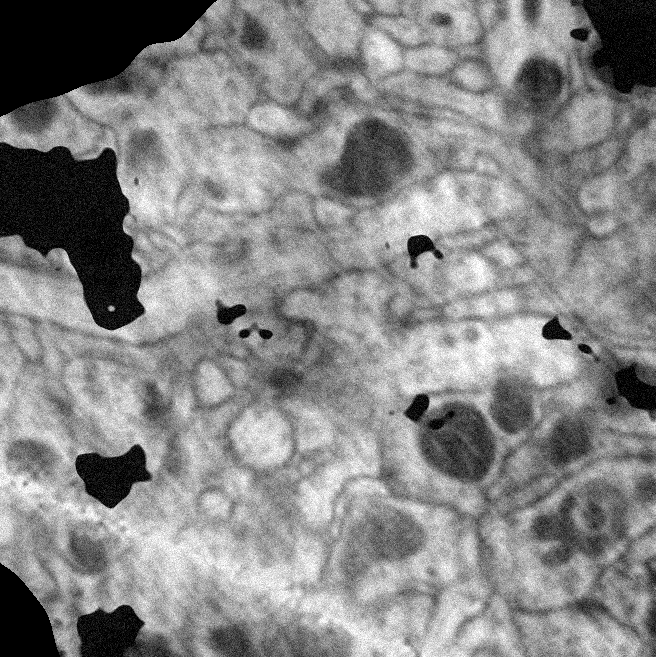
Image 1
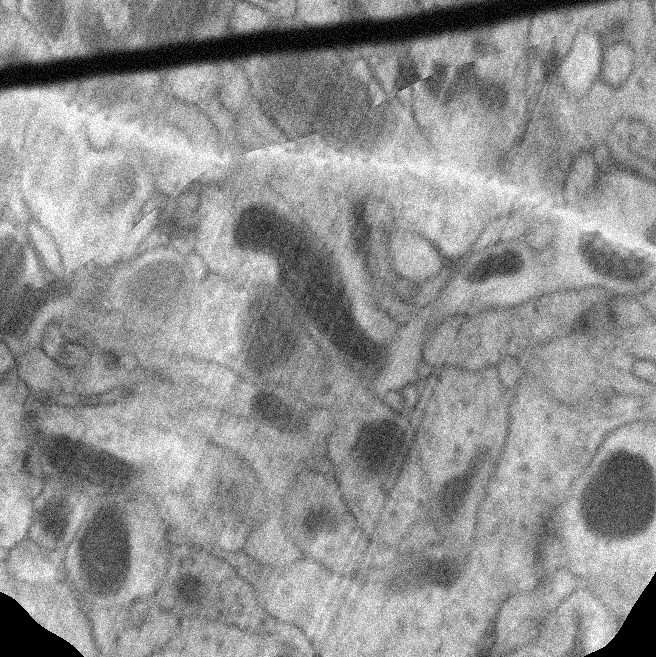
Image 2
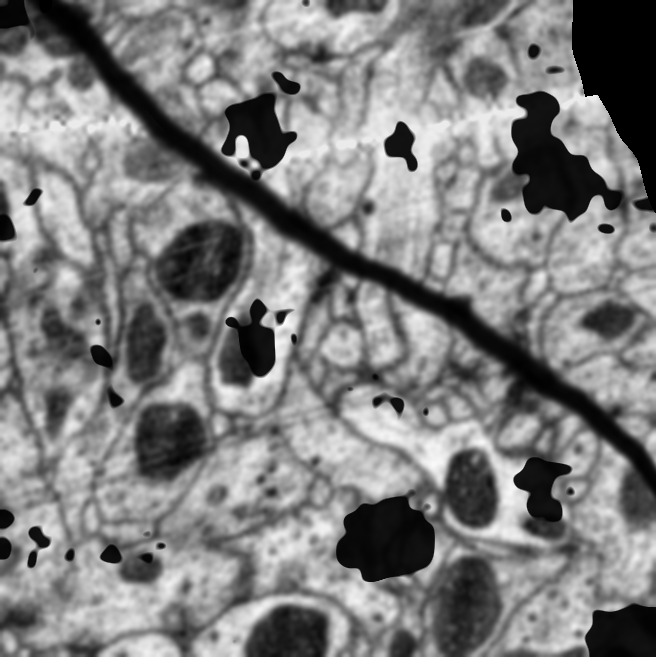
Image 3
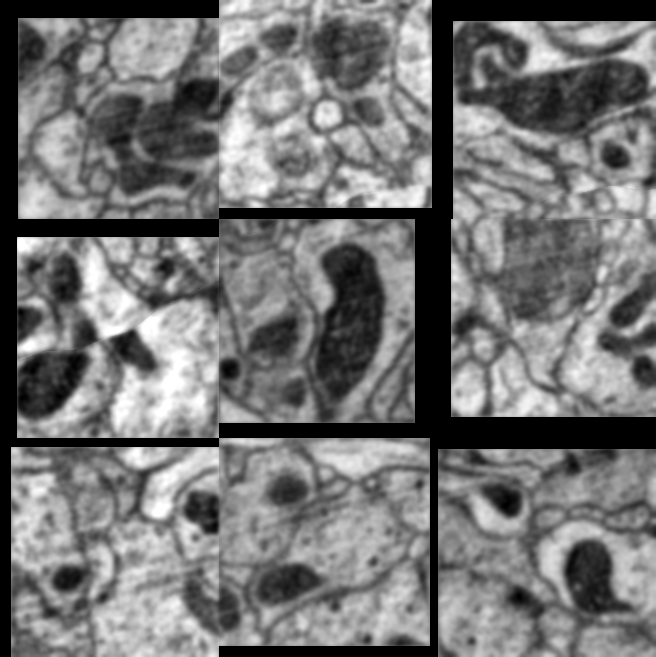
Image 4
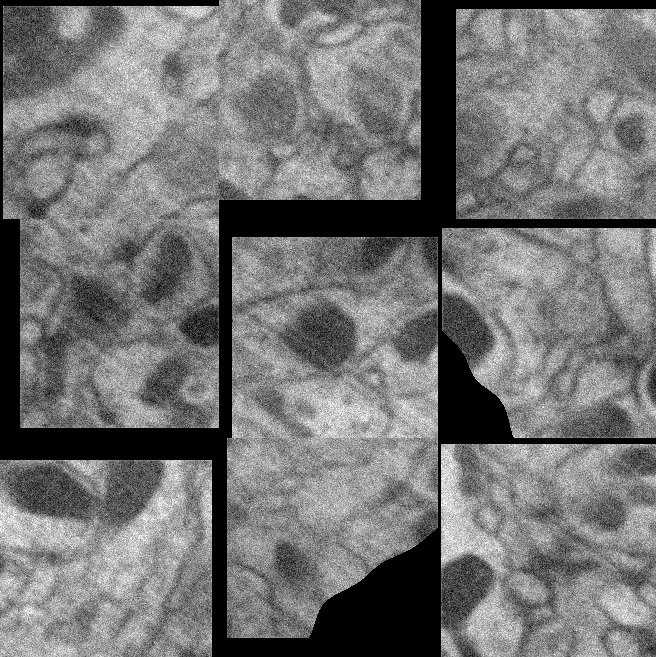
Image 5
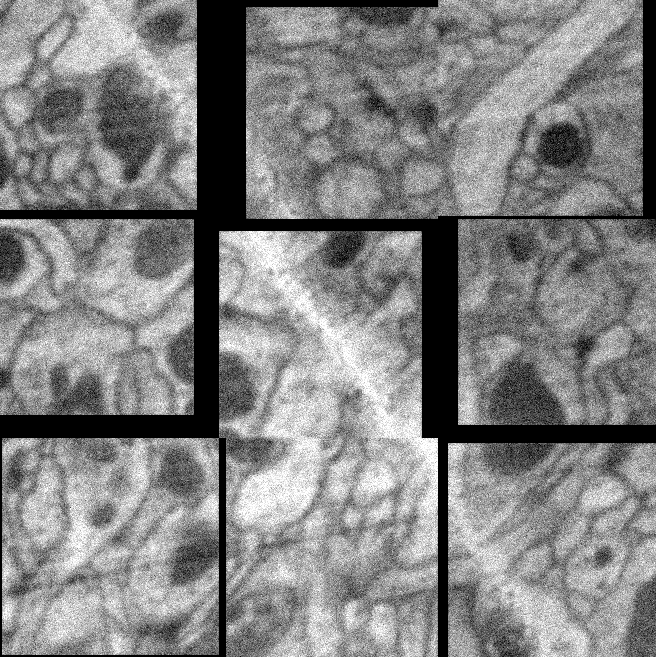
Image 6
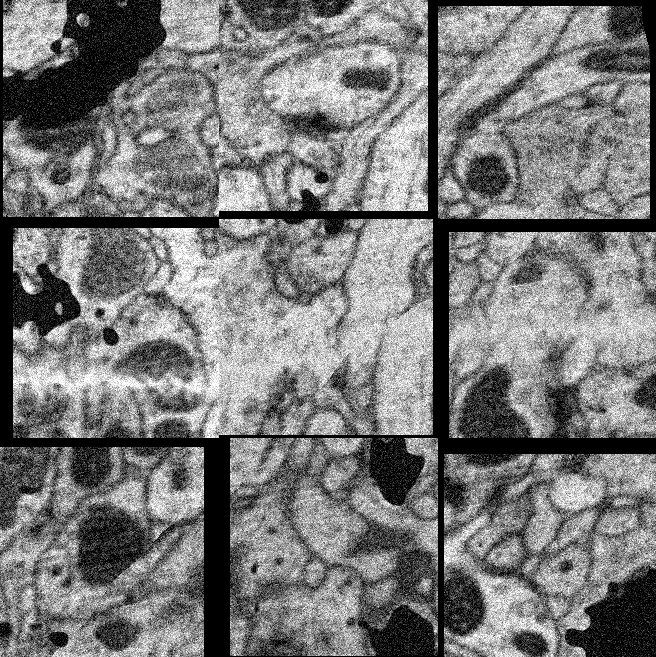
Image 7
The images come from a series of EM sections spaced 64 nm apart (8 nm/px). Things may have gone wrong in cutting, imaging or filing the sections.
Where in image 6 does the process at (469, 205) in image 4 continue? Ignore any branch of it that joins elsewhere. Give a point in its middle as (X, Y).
(419, 174)

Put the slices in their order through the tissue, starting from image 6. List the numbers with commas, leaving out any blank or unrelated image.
6, 1, 7, 3, 5, 2, 4

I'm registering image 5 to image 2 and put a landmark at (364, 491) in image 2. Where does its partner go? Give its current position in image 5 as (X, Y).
(291, 313)

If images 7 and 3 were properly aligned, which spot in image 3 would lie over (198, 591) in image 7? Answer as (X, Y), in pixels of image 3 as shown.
(231, 515)

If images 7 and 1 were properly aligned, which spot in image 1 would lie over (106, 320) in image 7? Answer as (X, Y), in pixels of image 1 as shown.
(431, 510)

